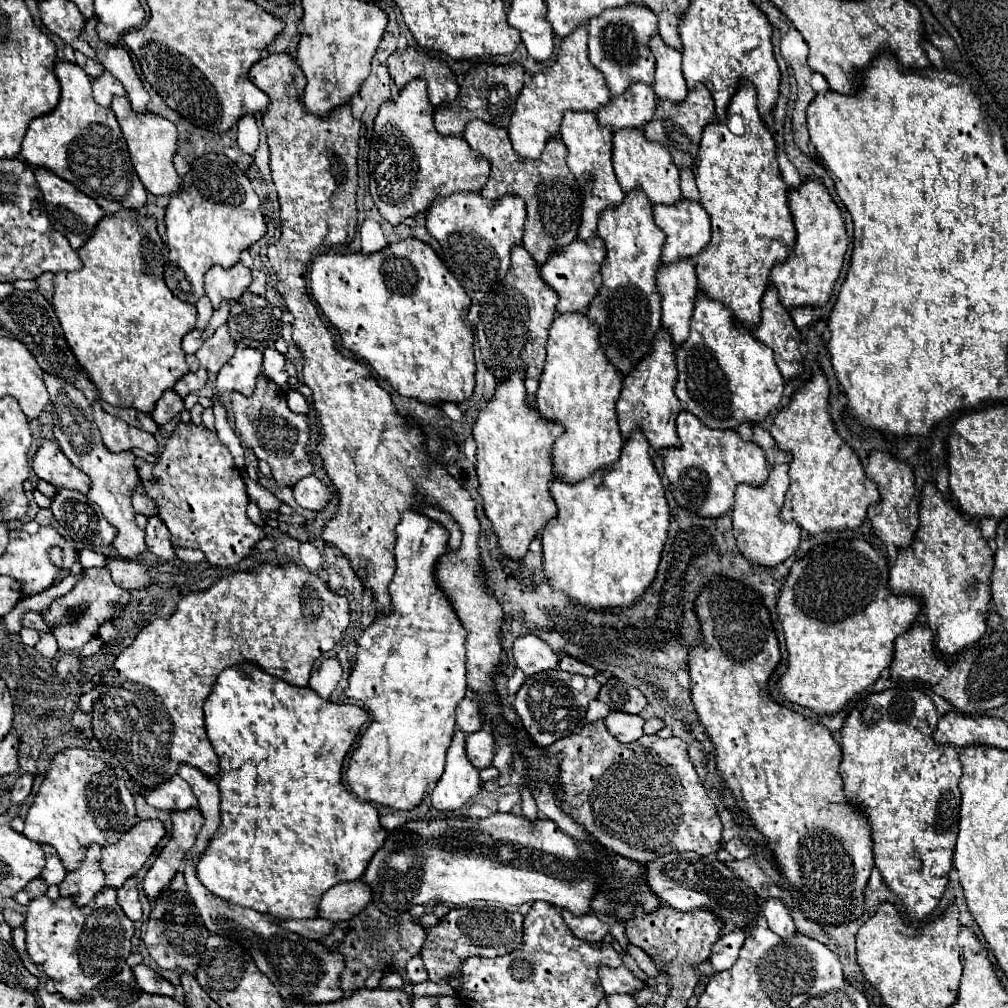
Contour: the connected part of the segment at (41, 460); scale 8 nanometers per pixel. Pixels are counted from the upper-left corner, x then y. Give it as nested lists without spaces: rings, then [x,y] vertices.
[[[47,439],[41,443],[33,457],[33,471],[39,479],[59,487],[59,489],[77,489],[81,493],[89,493],[89,477],[75,469],[71,461],[61,453],[57,441]]]

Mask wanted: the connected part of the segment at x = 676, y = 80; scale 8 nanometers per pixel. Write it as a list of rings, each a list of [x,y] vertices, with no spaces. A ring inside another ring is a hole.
[[[659,35],[651,39],[649,47],[657,59],[657,71],[653,83],[657,99],[681,103],[687,97],[687,85],[681,71],[681,53],[667,47]]]

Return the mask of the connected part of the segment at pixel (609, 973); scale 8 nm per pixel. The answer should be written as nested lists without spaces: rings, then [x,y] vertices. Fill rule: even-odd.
[[[601,967],[599,981],[605,989],[605,993],[633,993],[633,989],[645,987],[643,981],[635,979],[627,967],[617,967],[617,969],[605,969]]]

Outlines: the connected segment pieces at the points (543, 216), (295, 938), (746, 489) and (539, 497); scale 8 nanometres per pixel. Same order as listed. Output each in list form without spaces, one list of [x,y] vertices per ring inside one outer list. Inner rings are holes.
[[[471,121],[463,133],[463,139],[491,163],[491,175],[481,195],[491,201],[499,201],[505,195],[517,195],[527,203],[523,247],[529,251],[539,267],[553,255],[553,251],[559,251],[577,237],[577,227],[581,221],[581,195],[577,181],[565,163],[567,147],[561,139],[547,141],[547,161],[525,161],[517,157],[507,131],[487,125],[485,121]]]
[[[185,865],[183,873],[185,873],[189,893],[199,909],[203,925],[213,933],[223,933],[223,935],[227,931],[237,931],[243,947],[249,951],[249,955],[253,957],[261,973],[265,973],[271,979],[271,983],[279,989],[279,995],[283,999],[299,1001],[299,1003],[329,1003],[329,1001],[339,1001],[345,995],[337,983],[343,969],[343,963],[341,963],[343,957],[339,953],[329,953],[317,941],[305,939],[297,933],[291,933],[279,927],[269,915],[233,905],[209,893],[197,879],[195,867]]]
[[[775,465],[769,473],[769,479],[761,487],[739,485],[735,491],[735,505],[731,511],[733,517],[733,535],[737,541],[737,549],[749,563],[757,563],[761,567],[775,567],[789,559],[801,541],[801,529],[797,523],[783,523],[779,519],[779,511],[785,501],[785,493],[789,489],[787,465]]]
[[[521,371],[499,383],[495,397],[479,413],[473,425],[473,439],[477,443],[475,467],[483,509],[493,523],[499,547],[513,561],[521,561],[525,557],[529,543],[539,537],[545,525],[557,515],[557,507],[549,495],[549,481],[553,473],[551,449],[561,433],[561,425],[543,421],[537,411],[531,411],[525,399]]]

